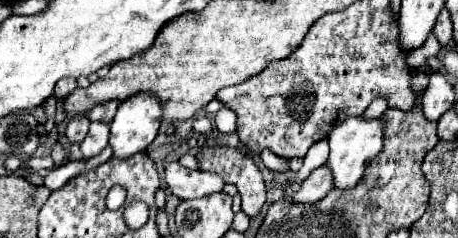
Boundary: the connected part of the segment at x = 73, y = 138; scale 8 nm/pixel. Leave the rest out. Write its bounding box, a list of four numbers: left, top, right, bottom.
[65,114,89,142]

